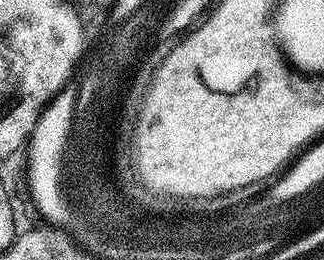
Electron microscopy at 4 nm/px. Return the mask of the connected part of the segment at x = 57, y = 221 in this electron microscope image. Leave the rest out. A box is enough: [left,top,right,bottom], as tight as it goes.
[27,84,75,228]

